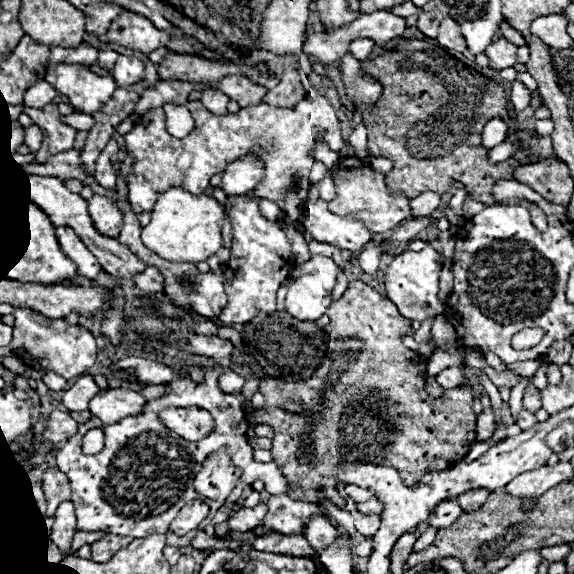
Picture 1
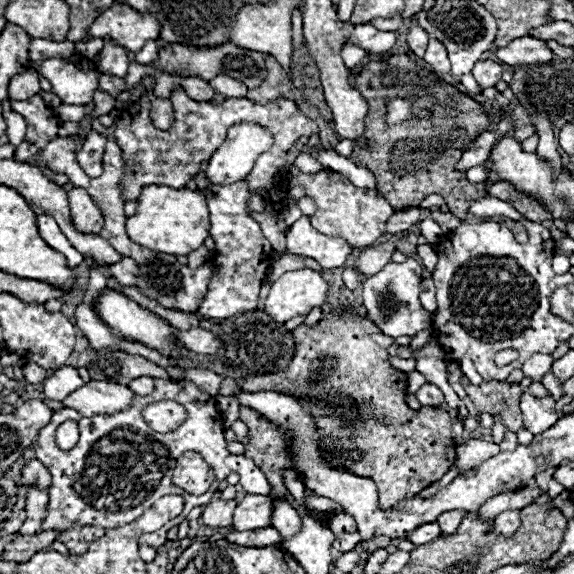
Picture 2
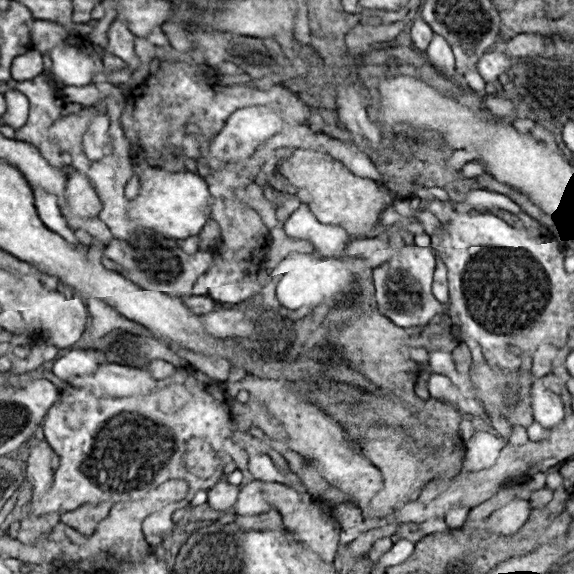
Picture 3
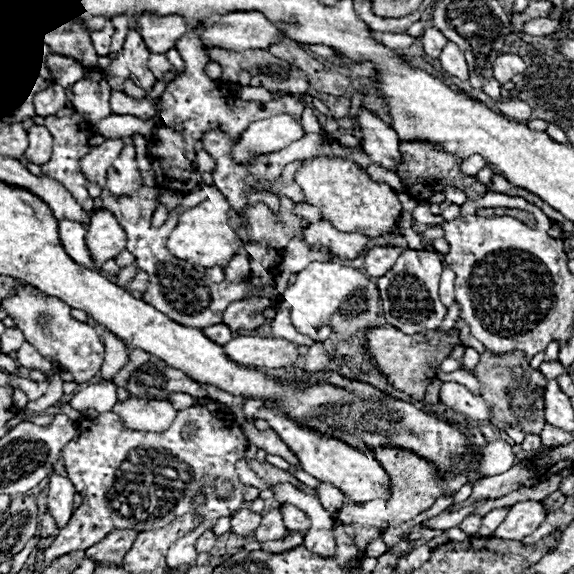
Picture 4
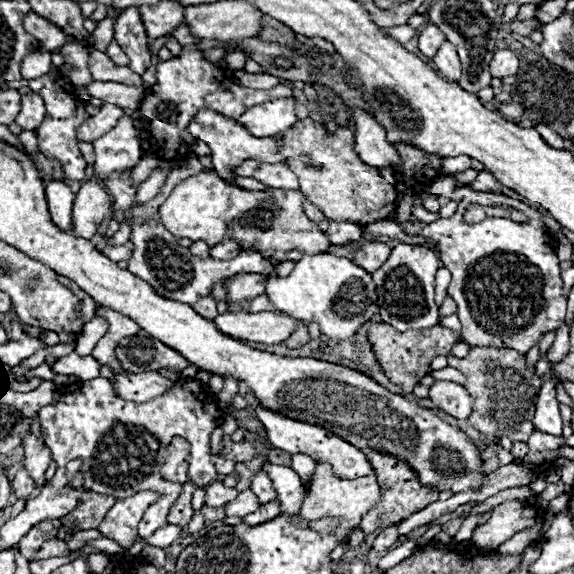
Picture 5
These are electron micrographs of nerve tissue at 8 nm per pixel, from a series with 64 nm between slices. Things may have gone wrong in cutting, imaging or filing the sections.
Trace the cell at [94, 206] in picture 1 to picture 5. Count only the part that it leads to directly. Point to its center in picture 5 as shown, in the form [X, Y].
[93, 206]

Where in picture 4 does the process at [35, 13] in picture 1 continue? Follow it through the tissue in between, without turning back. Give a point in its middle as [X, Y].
[70, 39]

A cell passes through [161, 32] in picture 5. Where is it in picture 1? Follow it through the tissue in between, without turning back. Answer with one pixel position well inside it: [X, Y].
[133, 31]

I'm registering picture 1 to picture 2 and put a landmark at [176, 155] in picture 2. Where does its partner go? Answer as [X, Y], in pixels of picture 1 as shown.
[193, 160]

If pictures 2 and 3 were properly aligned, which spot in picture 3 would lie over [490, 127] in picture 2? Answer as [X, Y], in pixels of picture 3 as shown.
[492, 121]

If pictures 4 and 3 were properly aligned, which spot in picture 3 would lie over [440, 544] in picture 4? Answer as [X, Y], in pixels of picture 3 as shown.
[424, 537]

